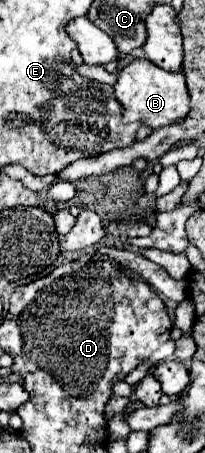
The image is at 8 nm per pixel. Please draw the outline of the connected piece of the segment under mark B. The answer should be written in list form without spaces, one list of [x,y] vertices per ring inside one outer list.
[[[133,60],[125,66],[117,78],[115,98],[123,106],[123,124],[143,122],[151,130],[183,120],[189,112],[189,92],[183,72],[167,72],[151,64],[149,60]]]

